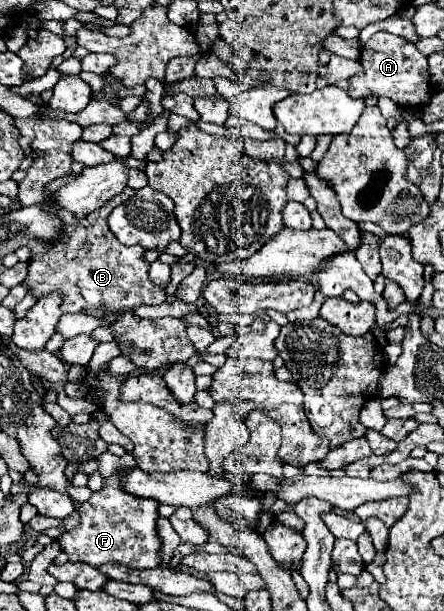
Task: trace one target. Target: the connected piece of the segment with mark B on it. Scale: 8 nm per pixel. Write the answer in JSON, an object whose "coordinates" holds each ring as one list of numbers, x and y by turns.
{"coordinates":[[125,189,85,219,75,219,71,213,59,211,69,229,57,241,35,241,29,245,33,259,29,261,25,283,35,299,59,293,63,299,63,313,85,313,97,319,103,319,107,313,121,313,123,309,137,309,141,305,161,305,167,299,165,289,153,285,147,277,149,265,143,261,143,247,119,243,107,225,109,213,119,203,131,199,133,193,133,189]]}

